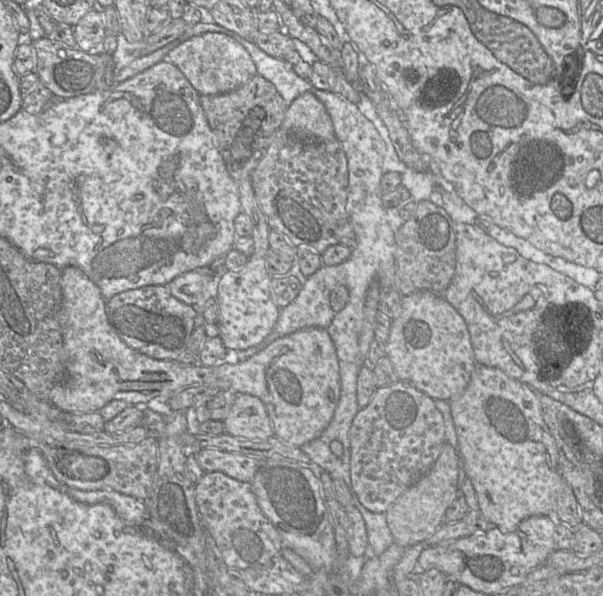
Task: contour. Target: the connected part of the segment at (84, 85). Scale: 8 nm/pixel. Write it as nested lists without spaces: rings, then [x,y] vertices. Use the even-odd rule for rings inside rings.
[[[43,37],[32,42],[37,55],[34,72],[39,81],[53,94],[54,99],[67,99],[87,94],[96,89],[96,83],[103,74],[103,57],[90,54],[79,48],[70,48],[64,43]]]

